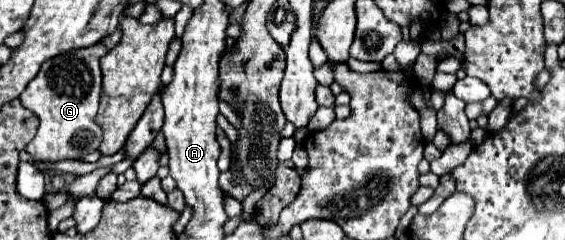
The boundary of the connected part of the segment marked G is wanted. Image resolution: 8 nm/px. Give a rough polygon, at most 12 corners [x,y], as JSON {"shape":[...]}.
{"shape":[[103,43],[47,59],[21,93],[41,163],[99,149]]}

